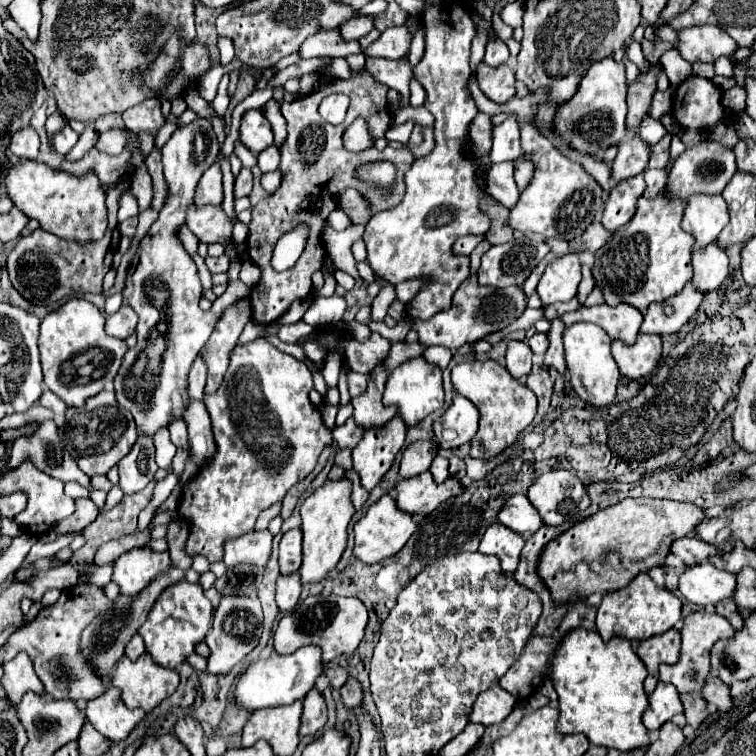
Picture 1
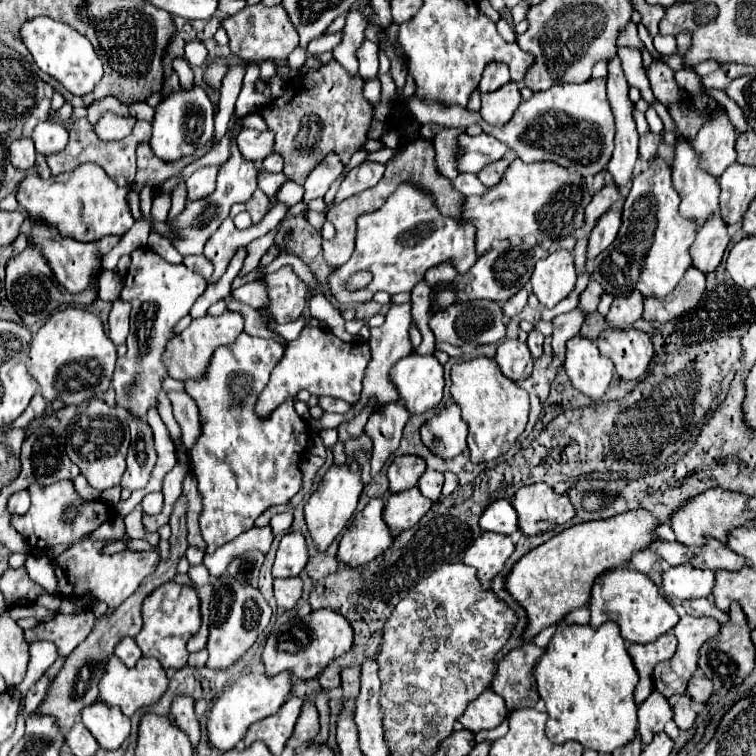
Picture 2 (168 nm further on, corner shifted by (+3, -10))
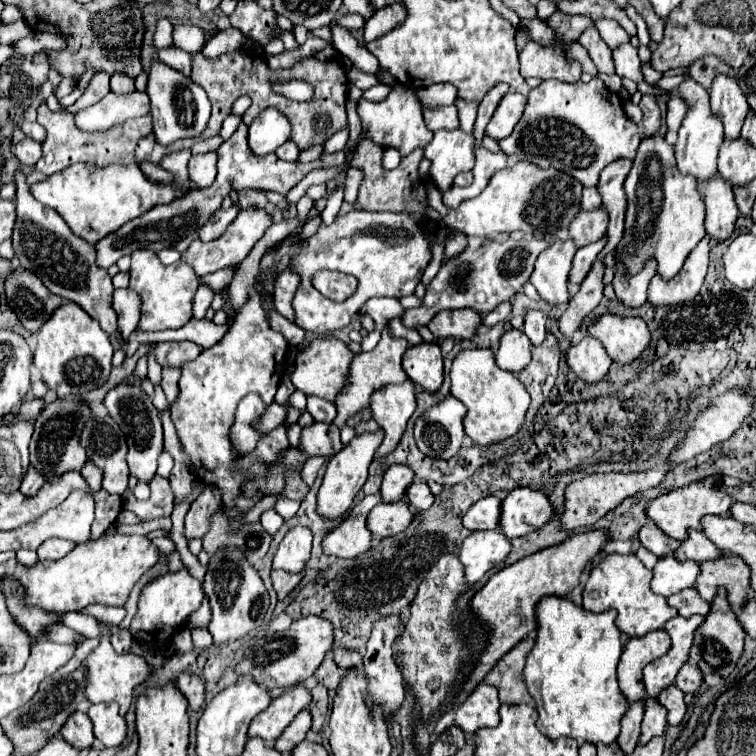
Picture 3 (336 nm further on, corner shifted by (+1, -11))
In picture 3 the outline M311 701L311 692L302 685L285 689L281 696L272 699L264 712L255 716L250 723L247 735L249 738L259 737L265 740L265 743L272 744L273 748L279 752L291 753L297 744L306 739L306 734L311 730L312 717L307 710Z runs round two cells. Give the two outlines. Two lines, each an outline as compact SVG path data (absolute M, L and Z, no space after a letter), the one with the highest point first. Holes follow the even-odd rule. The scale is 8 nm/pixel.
M302 685L285 689L281 696L272 699L264 712L255 716L247 735L249 738L259 737L265 743L273 744L296 715L309 708L311 701L311 692Z
M305 709L296 715L294 720L286 726L284 732L277 737L272 746L279 752L291 753L296 748L297 744L300 744L306 739L306 734L311 730L312 717L310 712Z

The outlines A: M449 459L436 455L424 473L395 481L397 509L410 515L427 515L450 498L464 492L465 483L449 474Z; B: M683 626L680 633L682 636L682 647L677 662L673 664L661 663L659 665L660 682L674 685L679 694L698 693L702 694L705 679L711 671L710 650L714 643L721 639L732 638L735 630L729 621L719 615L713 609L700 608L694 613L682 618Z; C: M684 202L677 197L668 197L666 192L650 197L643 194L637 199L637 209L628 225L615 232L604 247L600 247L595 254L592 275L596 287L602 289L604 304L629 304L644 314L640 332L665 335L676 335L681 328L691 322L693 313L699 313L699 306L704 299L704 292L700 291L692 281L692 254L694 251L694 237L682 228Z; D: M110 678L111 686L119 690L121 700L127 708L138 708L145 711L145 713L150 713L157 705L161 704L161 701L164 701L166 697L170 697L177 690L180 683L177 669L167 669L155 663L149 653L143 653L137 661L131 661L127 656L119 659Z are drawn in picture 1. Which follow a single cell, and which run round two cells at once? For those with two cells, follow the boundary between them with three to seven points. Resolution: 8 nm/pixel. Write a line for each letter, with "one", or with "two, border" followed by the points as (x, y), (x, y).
A: two, border (428, 469), (432, 478), (438, 483), (449, 477)
B: one
C: two, border (691, 279), (674, 295), (665, 300), (653, 301), (644, 310), (644, 313)
D: one

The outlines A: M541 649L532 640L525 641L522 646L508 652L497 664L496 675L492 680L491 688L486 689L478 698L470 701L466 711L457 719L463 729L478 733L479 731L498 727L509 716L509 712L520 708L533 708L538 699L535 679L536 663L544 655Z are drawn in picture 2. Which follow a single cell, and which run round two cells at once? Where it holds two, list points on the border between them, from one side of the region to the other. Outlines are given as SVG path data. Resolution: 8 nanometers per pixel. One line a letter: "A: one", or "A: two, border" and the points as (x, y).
A: two, border (491, 687), (503, 699), (505, 707), (509, 711)

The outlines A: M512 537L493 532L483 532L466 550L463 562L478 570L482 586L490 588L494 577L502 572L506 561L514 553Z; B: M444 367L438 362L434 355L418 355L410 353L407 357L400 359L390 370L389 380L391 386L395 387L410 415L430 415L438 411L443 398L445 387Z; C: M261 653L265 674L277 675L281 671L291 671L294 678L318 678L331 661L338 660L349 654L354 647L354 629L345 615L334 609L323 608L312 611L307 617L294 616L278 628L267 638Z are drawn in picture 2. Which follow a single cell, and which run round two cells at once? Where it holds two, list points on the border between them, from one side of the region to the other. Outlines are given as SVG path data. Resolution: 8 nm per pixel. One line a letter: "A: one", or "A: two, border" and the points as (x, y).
A: one
B: one
C: one

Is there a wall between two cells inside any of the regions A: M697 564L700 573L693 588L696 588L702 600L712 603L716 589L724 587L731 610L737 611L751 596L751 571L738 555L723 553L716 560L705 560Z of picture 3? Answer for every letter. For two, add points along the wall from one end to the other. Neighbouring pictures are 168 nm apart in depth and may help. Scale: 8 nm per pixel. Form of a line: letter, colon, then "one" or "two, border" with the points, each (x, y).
A: one

